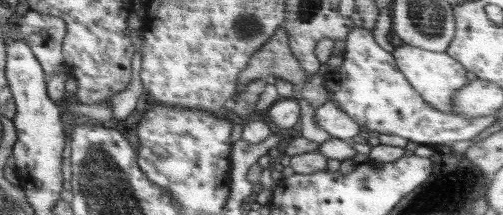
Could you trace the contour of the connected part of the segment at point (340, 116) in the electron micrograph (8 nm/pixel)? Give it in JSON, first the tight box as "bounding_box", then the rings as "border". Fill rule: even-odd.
{"bounding_box":[315,101,361,141],"border":[[[326,101],[315,110],[315,125],[332,138],[345,141],[361,133],[361,126],[347,115],[345,109],[335,105],[335,101]]]}

